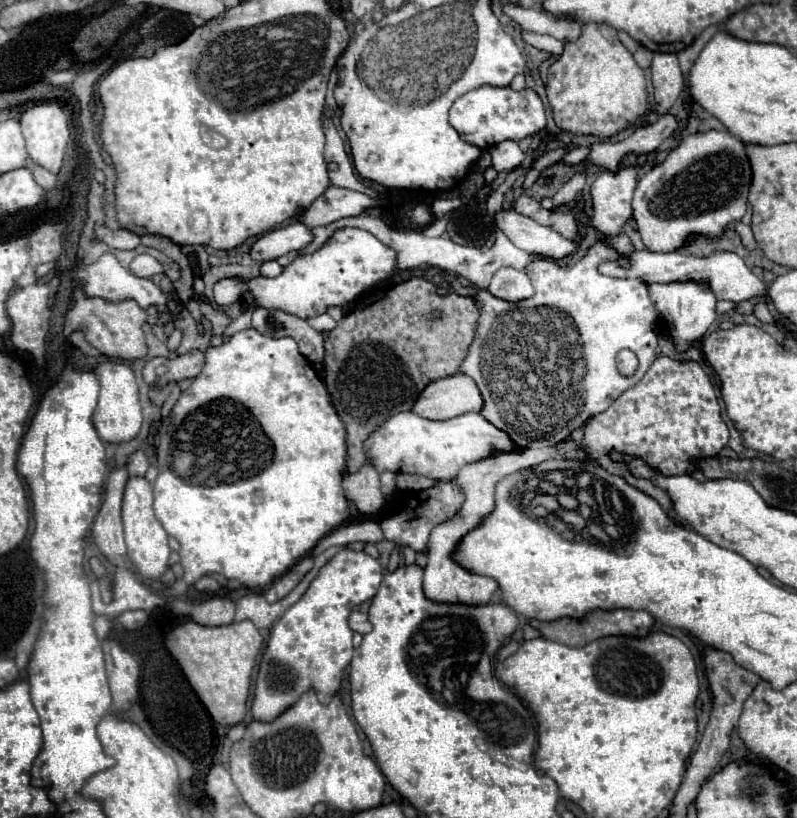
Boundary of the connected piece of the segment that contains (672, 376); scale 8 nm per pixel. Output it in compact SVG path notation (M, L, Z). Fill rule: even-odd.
M656 357L638 385L624 391L606 411L594 415L584 427L584 445L590 457L600 467L608 469L608 473L624 477L630 485L654 497L664 511L672 509L670 497L650 481L632 477L626 465L614 463L606 453L610 449L632 453L648 461L654 469L676 475L696 469L688 457L712 457L712 453L720 453L726 443L728 427L720 417L717 392L709 375L698 363L674 361L670 357Z

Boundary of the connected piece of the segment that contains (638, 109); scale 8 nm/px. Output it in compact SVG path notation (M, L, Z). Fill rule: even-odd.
M596 23L584 25L582 37L578 41L566 43L566 49L560 55L560 59L548 69L546 93L554 121L564 131L608 139L628 127L644 127L642 119L648 111L648 91L644 71L638 67L632 53L618 41L616 29L612 29L610 25L596 25Z

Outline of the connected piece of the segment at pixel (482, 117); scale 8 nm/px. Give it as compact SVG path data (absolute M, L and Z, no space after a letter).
M482 85L478 89L468 91L466 95L458 97L448 113L450 127L456 129L460 139L480 149L494 147L506 139L522 141L524 137L536 135L546 129L546 113L540 95L534 89L514 91L510 87L494 87Z

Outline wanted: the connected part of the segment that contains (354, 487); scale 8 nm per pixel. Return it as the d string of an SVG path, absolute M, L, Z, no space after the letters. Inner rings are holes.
M364 463L360 471L344 477L344 495L356 503L362 515L374 515L384 505L384 495L380 491L380 475L370 465Z

